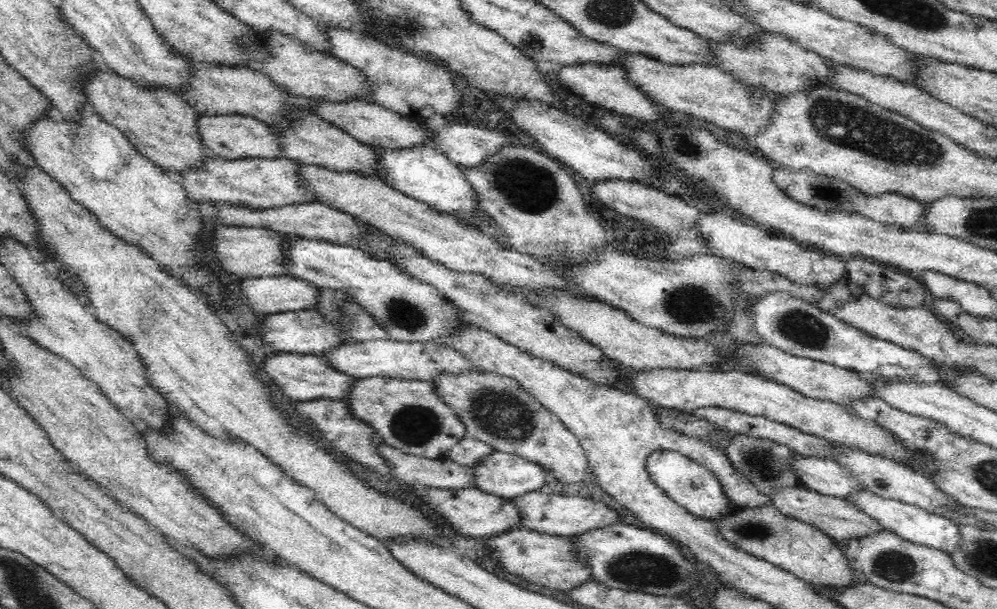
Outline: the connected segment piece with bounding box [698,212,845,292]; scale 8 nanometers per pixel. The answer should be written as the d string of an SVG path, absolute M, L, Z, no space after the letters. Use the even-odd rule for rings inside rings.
M730 213L701 214L698 224L719 257L736 260L750 269L782 275L800 288L818 288L820 292L830 292L841 283L845 275L845 259L814 250L782 235L771 235L766 228L743 221Z

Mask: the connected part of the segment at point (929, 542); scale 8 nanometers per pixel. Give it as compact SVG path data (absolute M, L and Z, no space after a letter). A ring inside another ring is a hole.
M860 492L858 496L848 500L848 502L858 506L858 509L870 514L880 525L901 536L902 539L908 540L913 544L923 545L942 551L950 556L956 552L962 552L961 527L958 527L952 520L932 514L918 506L911 506L899 500L881 498L870 492Z

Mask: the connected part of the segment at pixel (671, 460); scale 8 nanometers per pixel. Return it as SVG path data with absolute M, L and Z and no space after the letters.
M655 449L654 452L650 452L650 456L647 456L644 465L646 465L647 475L657 488L674 500L679 507L686 508L690 515L700 520L717 524L720 520L726 520L742 510L730 499L718 474L712 468L688 458L684 452L676 452L673 449Z

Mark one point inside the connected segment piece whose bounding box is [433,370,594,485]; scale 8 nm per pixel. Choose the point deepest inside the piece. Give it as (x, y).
(495, 409)

